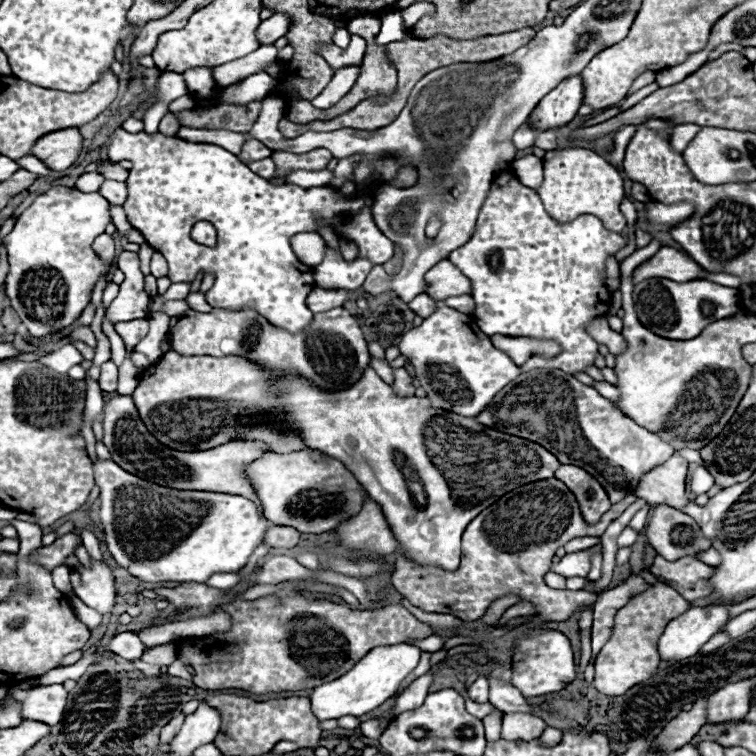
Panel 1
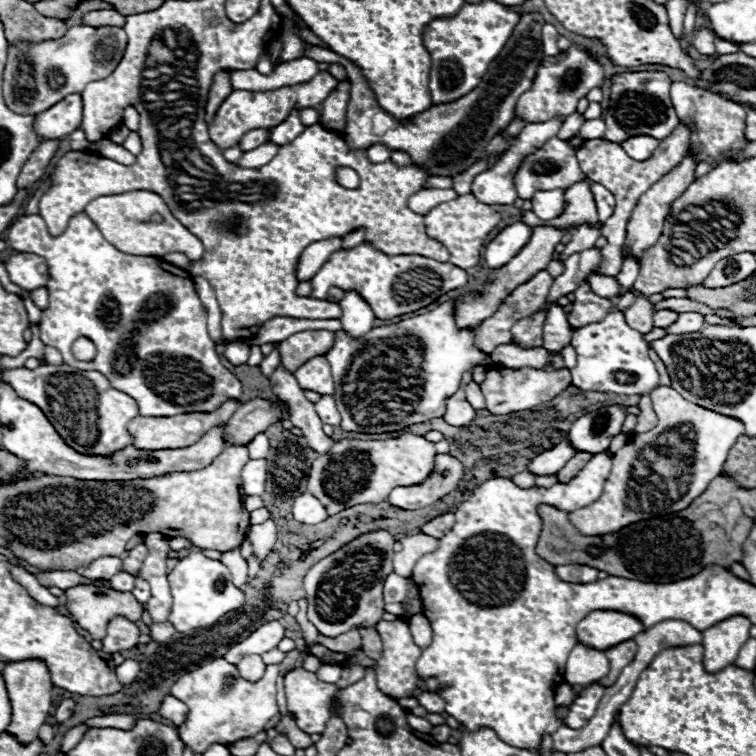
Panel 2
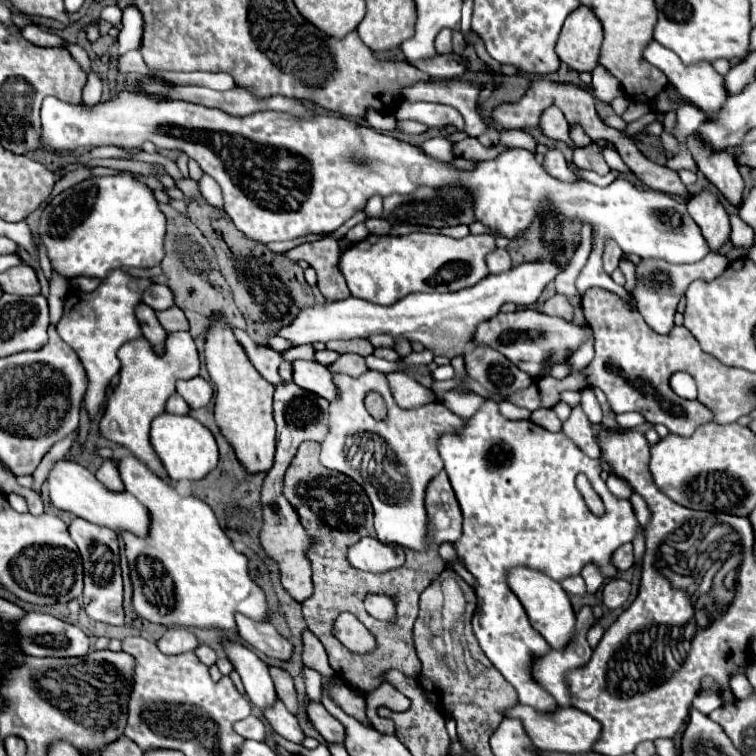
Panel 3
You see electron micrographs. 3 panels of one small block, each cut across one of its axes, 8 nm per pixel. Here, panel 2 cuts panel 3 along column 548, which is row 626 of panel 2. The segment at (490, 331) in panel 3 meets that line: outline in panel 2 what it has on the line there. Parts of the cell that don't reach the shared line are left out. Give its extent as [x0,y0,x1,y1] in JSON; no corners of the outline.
[304,530,394,638]

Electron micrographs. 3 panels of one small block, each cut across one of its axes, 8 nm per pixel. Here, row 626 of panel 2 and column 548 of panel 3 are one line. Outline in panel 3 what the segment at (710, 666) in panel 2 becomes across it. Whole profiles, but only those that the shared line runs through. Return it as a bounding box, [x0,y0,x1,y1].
[504,704,600,754]

